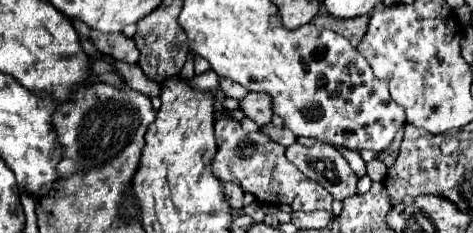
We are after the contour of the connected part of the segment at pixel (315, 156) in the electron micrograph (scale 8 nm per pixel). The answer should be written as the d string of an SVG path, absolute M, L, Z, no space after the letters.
M292 144L286 148L286 158L306 178L322 184L336 200L344 200L356 194L358 176L352 172L344 156L334 146Z

